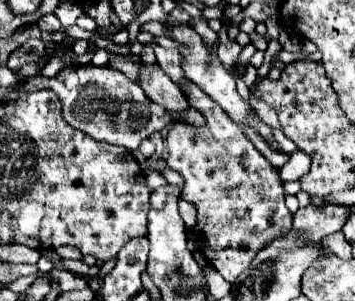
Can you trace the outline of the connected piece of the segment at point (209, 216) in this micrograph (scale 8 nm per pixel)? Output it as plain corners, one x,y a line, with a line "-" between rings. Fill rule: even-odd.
186,83
186,97
190,99
190,105
196,107
206,119
208,119
208,129
198,129
198,133
202,135
202,139
194,139
190,135
190,131
186,131
186,127
172,125
166,137
168,143
168,167
178,171
184,177
184,186
181,198
195,205
197,210
197,223
193,228
196,235
196,245
198,250
202,251
208,259
208,263
228,281
234,283
238,279
238,275
252,263
254,255
266,247
266,243
270,239
274,239
274,235
282,235
282,231
290,231
292,227
292,215
288,211
288,207
284,205
284,187
282,187
282,179
278,177
278,171
258,153
258,149
242,135
242,131
234,125
234,121
226,115
226,111
222,111
222,107
218,107
218,103
214,103
214,99
210,99
210,95
206,95
200,87
196,87
194,83
-
234,185
236,189
232,193
226,193
224,187

